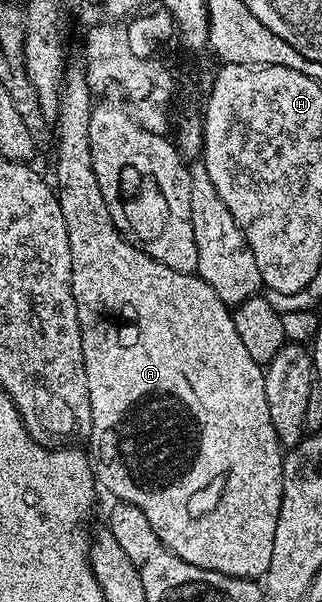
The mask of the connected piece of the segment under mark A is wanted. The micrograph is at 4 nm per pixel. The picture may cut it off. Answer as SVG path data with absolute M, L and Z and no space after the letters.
M69 67L64 73L64 86L60 89L60 122L56 128L54 126L54 148L56 146L56 176L60 179L58 195L62 206L62 218L66 218L66 230L70 234L72 293L78 306L86 386L90 386L92 425L86 430L86 448L96 473L96 483L103 491L105 488L110 495L116 496L112 498L119 503L138 506L138 510L146 514L146 522L154 526L154 534L158 534L160 541L174 554L178 554L182 562L190 562L190 566L202 566L202 570L214 570L234 578L259 581L270 570L272 535L278 530L278 505L284 489L285 458L280 439L274 430L274 422L270 422L264 368L258 362L254 362L254 358L250 358L246 346L238 339L238 330L234 330L229 305L224 304L222 298L214 294L214 290L210 290L205 280L191 272L170 270L170 266L162 266L162 262L150 259L147 251L126 238L125 233L121 232L110 218L106 198L102 198L102 190L98 190L98 178L94 178L94 162L90 158L90 114L93 107L94 93L84 76L83 67Z

